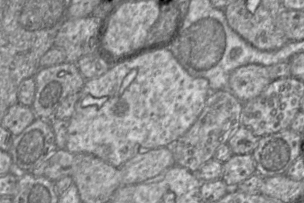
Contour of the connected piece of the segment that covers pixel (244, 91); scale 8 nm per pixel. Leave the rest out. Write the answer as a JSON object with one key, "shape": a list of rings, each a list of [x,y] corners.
{"shape":[[[249,64],[238,67],[230,74],[227,88],[239,101],[246,103],[258,96],[270,83],[267,66]]]}

